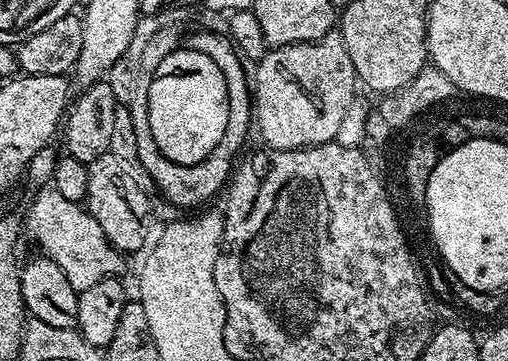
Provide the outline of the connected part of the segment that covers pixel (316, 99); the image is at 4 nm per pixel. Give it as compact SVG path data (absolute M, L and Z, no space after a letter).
M340 31L328 32L323 38L311 42L272 49L263 59L257 61L255 78L251 81L256 131L257 128L261 131L269 148L279 150L314 148L336 141L336 131L342 125L347 108L355 99L353 91L356 88L359 88L357 71L351 62L351 54L347 54L347 46Z

